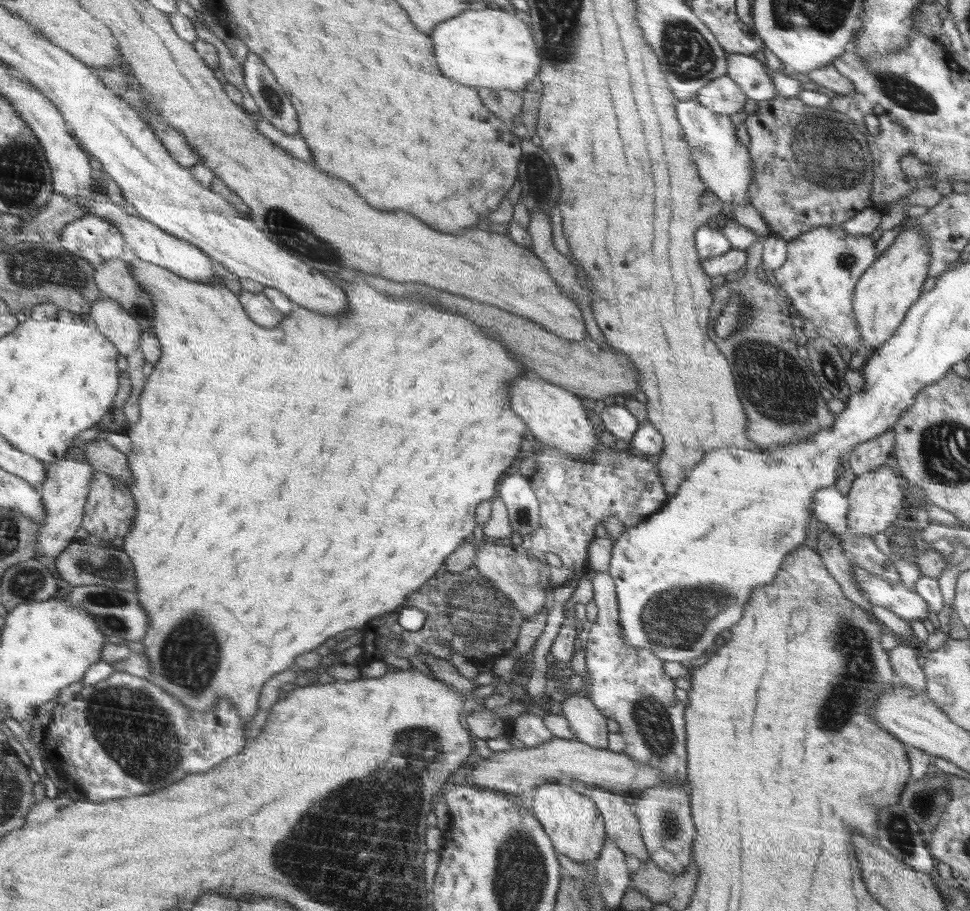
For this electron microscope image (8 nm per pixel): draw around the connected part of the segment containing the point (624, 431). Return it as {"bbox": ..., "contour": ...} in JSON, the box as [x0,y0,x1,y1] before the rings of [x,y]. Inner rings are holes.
{"bbox":[599,404,640,446],"contour":[[[619,404],[604,407],[599,411],[599,415],[606,430],[616,436],[621,444],[627,446],[640,427],[638,420],[630,414],[630,411],[625,406],[619,406]]]}

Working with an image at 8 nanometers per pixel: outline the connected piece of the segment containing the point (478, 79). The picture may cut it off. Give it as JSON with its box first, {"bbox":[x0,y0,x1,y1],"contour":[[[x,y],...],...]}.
{"bbox":[429,4,543,92],"contour":[[[494,4],[483,10],[461,12],[438,24],[429,36],[435,44],[439,71],[442,68],[451,80],[470,87],[522,92],[542,68],[543,60],[533,30],[524,20]]]}

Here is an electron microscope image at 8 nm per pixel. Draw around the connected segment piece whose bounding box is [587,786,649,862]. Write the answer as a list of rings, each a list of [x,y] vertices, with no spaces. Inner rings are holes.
[[[596,786],[590,787],[587,793],[604,817],[605,834],[614,838],[614,842],[624,854],[635,856],[642,862],[649,860],[649,852],[644,837],[640,836],[638,822],[630,806],[626,806],[624,798],[612,794],[611,790]]]

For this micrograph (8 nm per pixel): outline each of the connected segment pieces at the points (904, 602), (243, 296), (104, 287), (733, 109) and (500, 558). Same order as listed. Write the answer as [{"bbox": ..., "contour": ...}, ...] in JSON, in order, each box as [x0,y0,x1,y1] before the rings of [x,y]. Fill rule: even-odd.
[{"bbox":[854,565,930,621],"contour":[[[854,565],[854,580],[861,594],[872,606],[880,606],[894,612],[896,616],[908,621],[928,618],[930,608],[915,592],[906,589],[900,582],[890,583],[884,577],[875,576]]]},{"bbox":[238,289,285,328],"contour":[[[242,289],[238,300],[241,301],[245,312],[252,320],[262,327],[275,328],[282,320],[285,320],[285,313],[274,307],[272,301],[264,293],[256,294]]]},{"bbox":[97,257,156,323],"contour":[[[118,257],[97,267],[97,283],[103,293],[122,303],[136,319],[143,323],[153,322],[156,303],[136,279],[128,261]]]},{"bbox":[698,77,748,115],"contour":[[[730,77],[715,79],[698,92],[698,100],[713,112],[736,115],[746,104],[748,97]]]},{"bbox":[473,540,551,618],"contour":[[[478,540],[478,550],[473,566],[480,575],[494,581],[495,589],[502,592],[502,595],[508,596],[509,601],[513,602],[518,611],[522,612],[522,616],[525,618],[534,616],[544,608],[546,588],[548,588],[548,580],[551,579],[548,563],[531,556],[522,546],[514,544],[506,546],[506,544],[496,544],[494,541]]]}]

